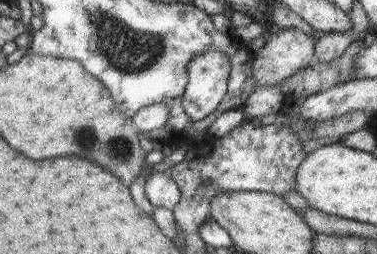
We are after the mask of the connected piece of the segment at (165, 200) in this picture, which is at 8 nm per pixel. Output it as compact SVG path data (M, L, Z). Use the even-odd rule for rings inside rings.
M169 171L147 174L145 180L145 196L155 207L173 210L181 198L179 186L171 179Z

